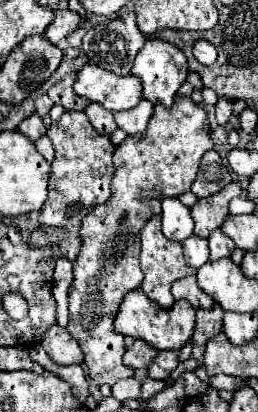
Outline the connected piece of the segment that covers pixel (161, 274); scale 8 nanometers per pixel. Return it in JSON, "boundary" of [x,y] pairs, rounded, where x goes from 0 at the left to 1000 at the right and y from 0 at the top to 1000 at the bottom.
{"boundary":[[[593,524],[562,549],[554,549],[554,563],[547,563],[547,655],[562,665],[554,675],[554,689],[547,689],[547,704],[593,728],[609,733],[624,748],[663,748],[678,723],[663,714],[663,689],[694,675],[717,675],[717,670],[740,670],[756,665],[764,655],[740,650],[717,626],[709,626],[709,602],[702,602],[702,587],[678,587],[678,583],[647,583],[647,573],[632,573],[632,558],[624,558],[624,529],[616,524]]]}

